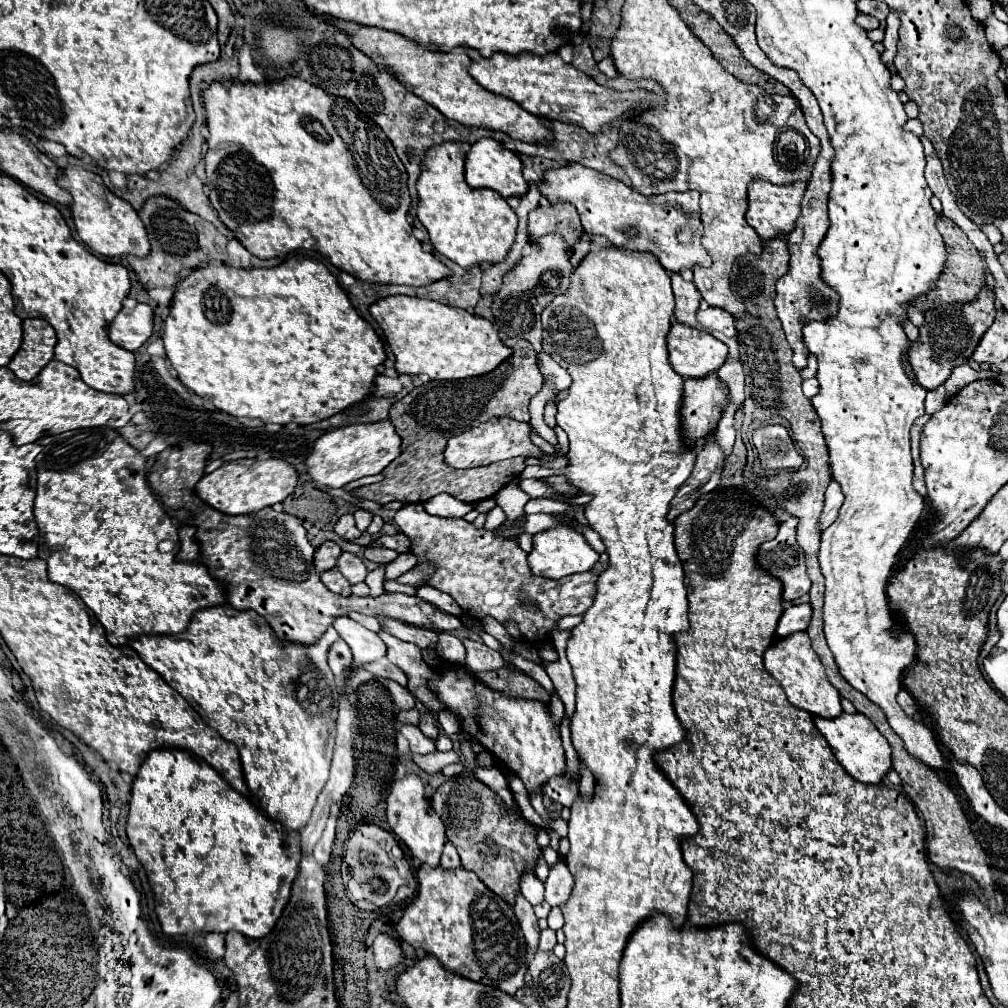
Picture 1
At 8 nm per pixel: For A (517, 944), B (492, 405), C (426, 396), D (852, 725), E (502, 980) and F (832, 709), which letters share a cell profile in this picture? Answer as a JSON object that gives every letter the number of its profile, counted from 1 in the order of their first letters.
{"A":1,"B":2,"C":2,"D":3,"E":1,"F":4}

